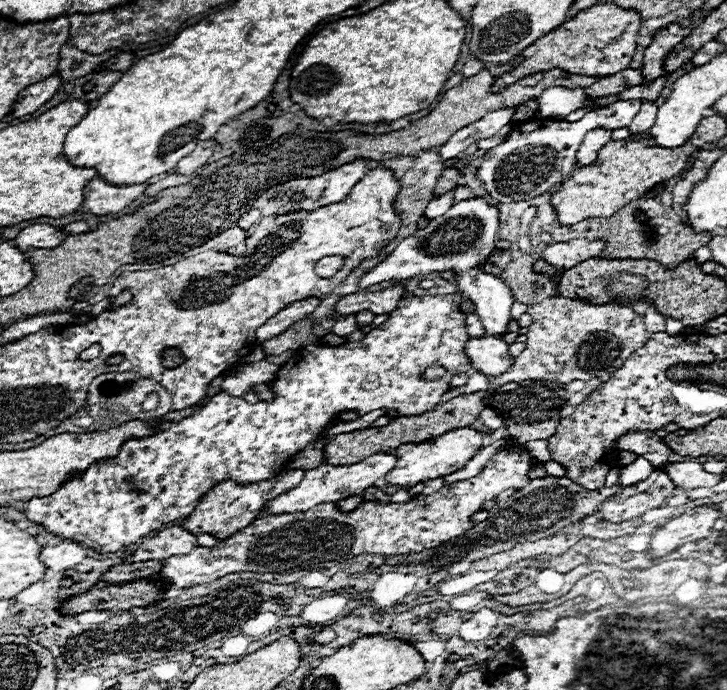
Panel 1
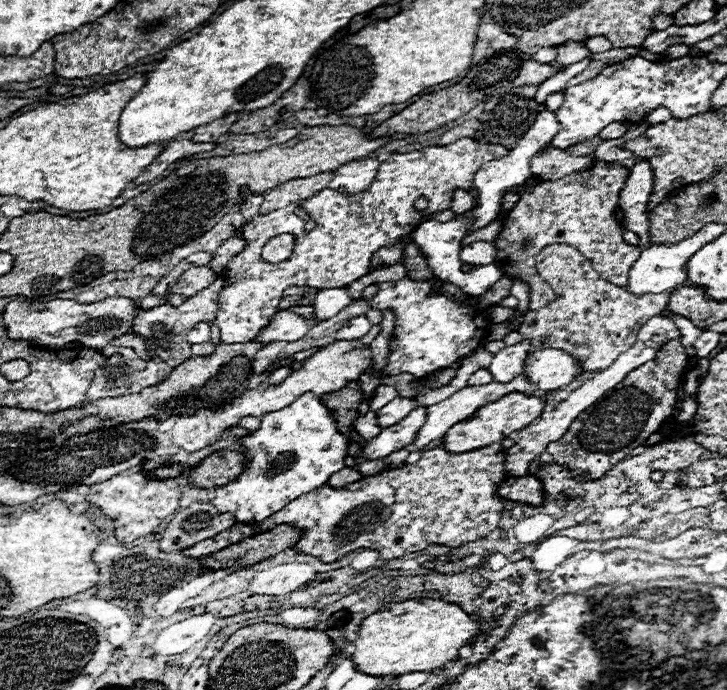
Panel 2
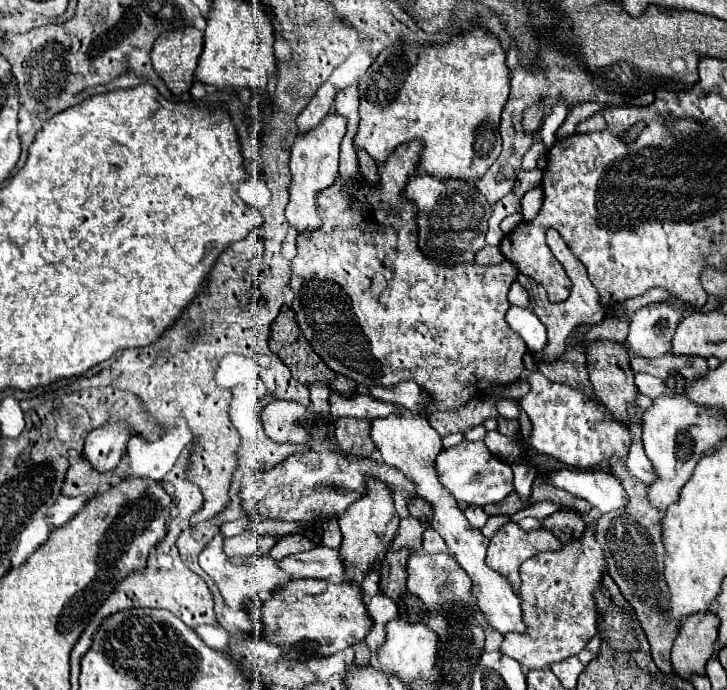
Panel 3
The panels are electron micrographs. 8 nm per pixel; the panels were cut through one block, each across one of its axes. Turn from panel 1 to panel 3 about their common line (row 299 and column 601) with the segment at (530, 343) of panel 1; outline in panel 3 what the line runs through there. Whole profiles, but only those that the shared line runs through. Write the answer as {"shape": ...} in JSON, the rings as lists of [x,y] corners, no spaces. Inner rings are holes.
{"shape":[[[590,528],[586,530],[586,534],[580,540],[562,544],[560,552],[540,552],[540,554],[532,556],[530,560],[526,560],[520,566],[520,578],[522,578],[520,600],[522,600],[522,618],[528,626],[528,632],[526,634],[506,634],[506,638],[500,646],[500,652],[504,656],[514,658],[524,668],[536,670],[536,668],[546,668],[558,660],[576,656],[580,650],[584,650],[588,640],[596,634],[596,616],[598,614],[594,612],[592,592],[600,584],[600,574],[604,568],[606,568],[606,562],[604,562],[602,546],[598,546],[594,532]]]}

